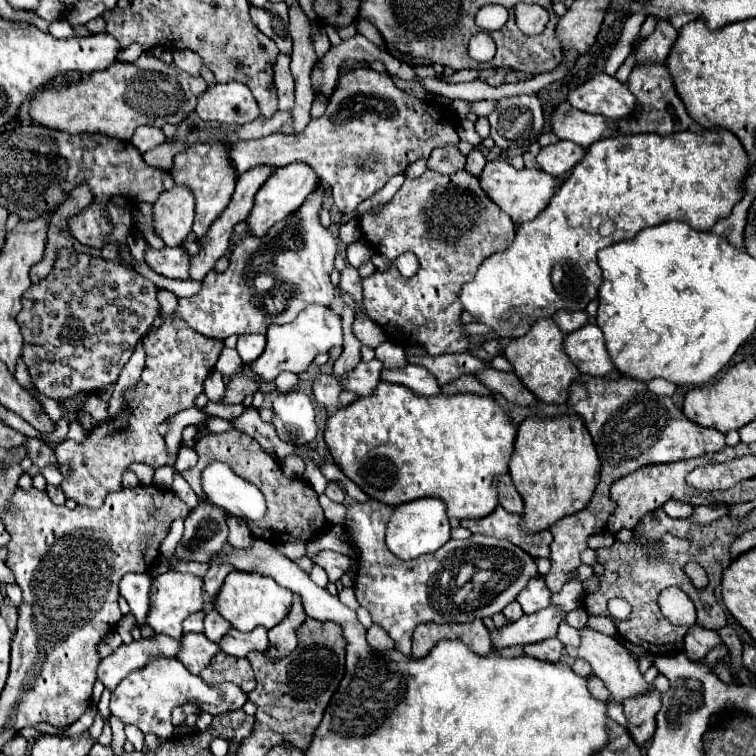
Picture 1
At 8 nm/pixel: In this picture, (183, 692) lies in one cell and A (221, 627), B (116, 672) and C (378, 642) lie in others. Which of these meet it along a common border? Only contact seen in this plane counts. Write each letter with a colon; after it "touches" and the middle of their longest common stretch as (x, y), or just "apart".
A: apart
B: touches (143, 666)
C: apart

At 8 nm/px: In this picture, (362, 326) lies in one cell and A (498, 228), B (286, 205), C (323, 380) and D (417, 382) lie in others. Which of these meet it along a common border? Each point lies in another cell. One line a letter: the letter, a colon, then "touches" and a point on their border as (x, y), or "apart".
A: touches (373, 322)
B: apart
C: apart
D: apart

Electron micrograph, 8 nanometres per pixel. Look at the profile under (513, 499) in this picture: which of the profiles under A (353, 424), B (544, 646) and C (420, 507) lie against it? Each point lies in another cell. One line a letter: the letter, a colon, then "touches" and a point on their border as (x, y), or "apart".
A: touches (497, 485)
B: apart
C: apart

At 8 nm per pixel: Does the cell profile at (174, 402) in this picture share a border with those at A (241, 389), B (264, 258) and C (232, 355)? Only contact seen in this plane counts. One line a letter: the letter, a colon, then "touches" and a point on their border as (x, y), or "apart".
A: apart
B: touches (191, 327)
C: touches (218, 358)

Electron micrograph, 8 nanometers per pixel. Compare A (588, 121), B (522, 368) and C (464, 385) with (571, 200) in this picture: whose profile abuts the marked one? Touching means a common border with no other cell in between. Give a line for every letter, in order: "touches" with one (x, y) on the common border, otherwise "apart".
A: touches (593, 143)
B: touches (529, 329)
C: apart

